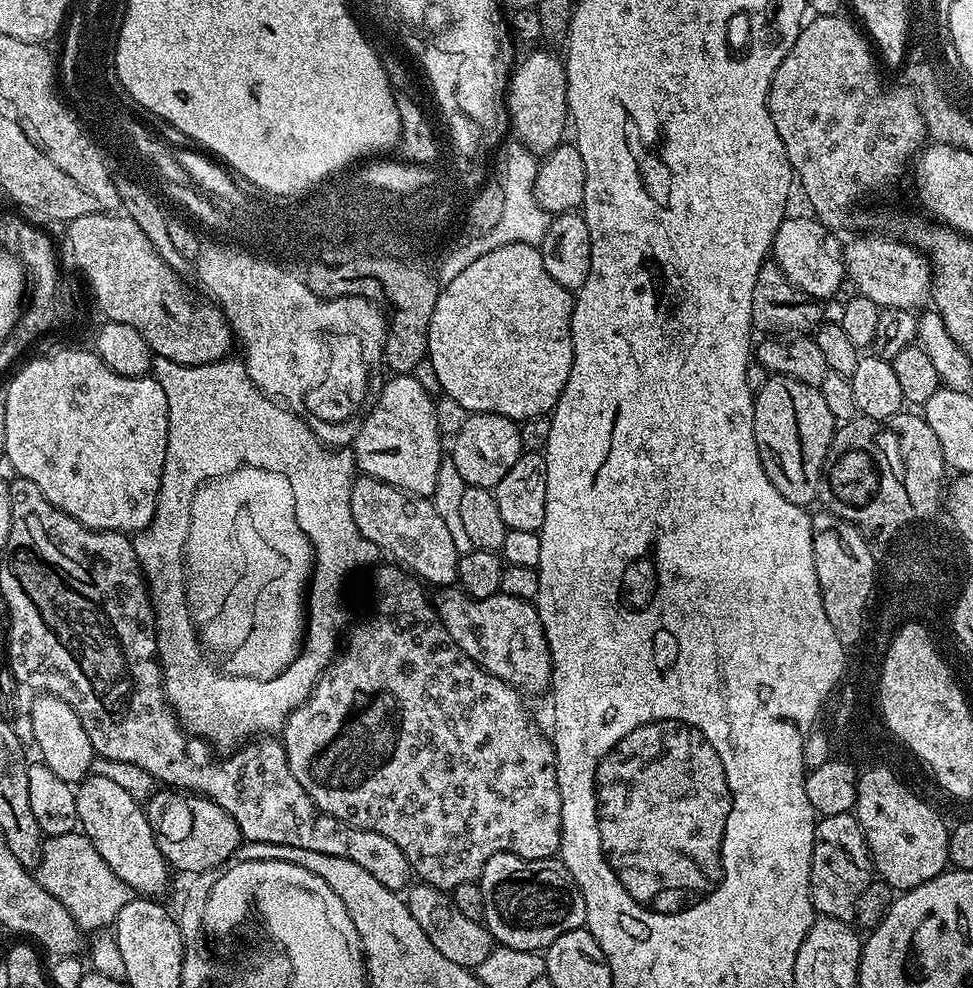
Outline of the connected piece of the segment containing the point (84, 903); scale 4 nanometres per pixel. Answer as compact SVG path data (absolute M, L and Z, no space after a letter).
M76 830L65 836L45 839L40 867L35 869L34 875L47 892L54 894L54 898L70 910L74 922L88 934L115 925L118 910L122 910L122 906L126 906L126 902L134 896L126 882L118 878L106 862L102 862L102 854L94 850L87 836Z

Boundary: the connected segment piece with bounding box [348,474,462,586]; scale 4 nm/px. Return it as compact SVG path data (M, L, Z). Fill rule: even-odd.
M357 475L352 481L352 489L348 495L350 514L354 518L354 526L363 540L369 540L373 549L389 552L395 563L405 567L413 576L428 586L452 586L457 583L458 562L461 552L454 546L454 538L442 522L442 514L438 514L431 499L413 496L411 492L403 492L400 488L390 486L373 476Z

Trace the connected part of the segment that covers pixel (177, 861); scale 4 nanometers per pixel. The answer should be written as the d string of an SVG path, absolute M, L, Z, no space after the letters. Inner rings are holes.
M156 790L147 797L146 811L152 833L158 842L158 850L162 850L164 859L175 871L177 868L180 872L195 874L224 866L230 856L234 854L234 850L238 850L238 846L242 843L238 822L234 822L234 818L230 818L230 814L226 814L226 810L222 810L222 806L218 806L207 796L189 794L184 790Z

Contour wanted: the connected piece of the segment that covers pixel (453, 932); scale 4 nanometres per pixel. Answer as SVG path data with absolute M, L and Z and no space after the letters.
M416 882L407 889L406 903L408 914L414 918L414 922L418 922L418 926L422 926L422 934L426 934L426 938L430 938L435 948L445 958L450 958L450 962L466 970L475 970L482 958L486 958L492 952L494 941L488 929L479 920L465 918L459 912L458 906L454 906L449 893L429 884Z

